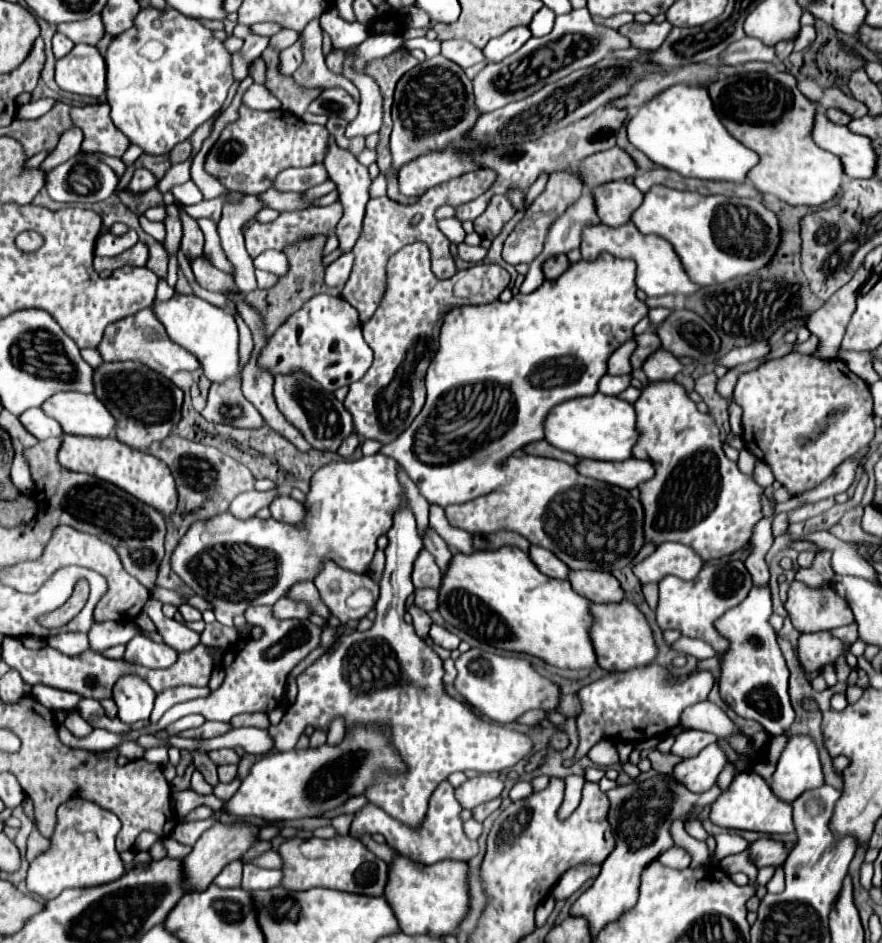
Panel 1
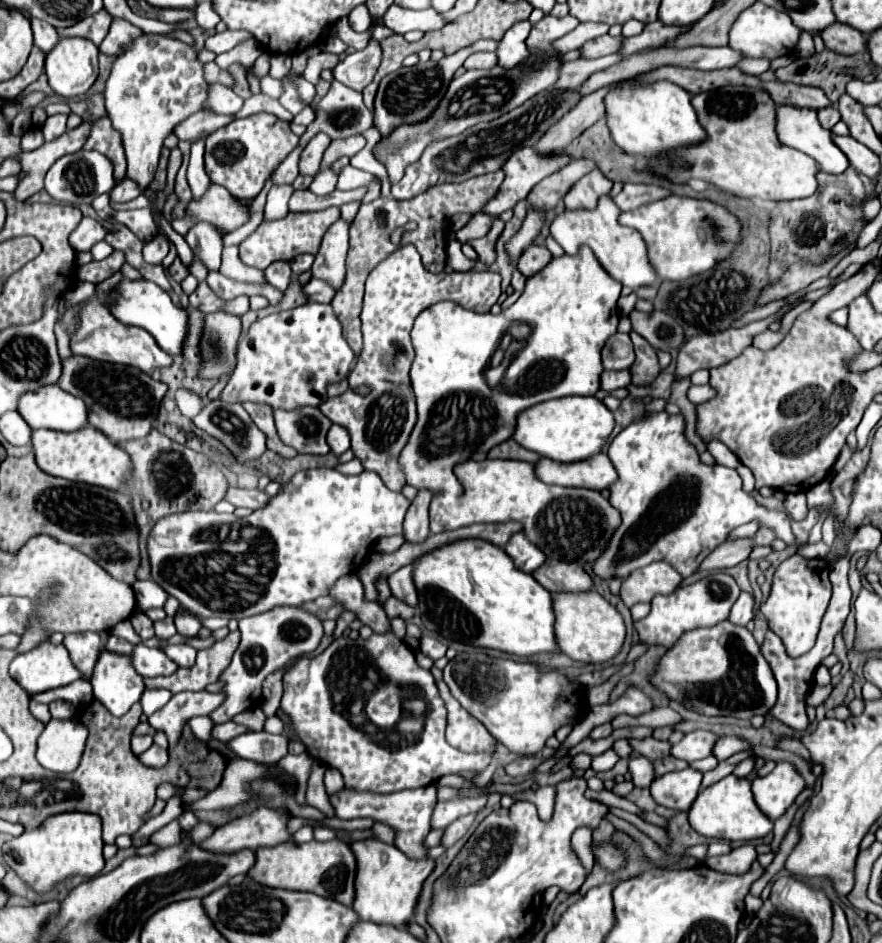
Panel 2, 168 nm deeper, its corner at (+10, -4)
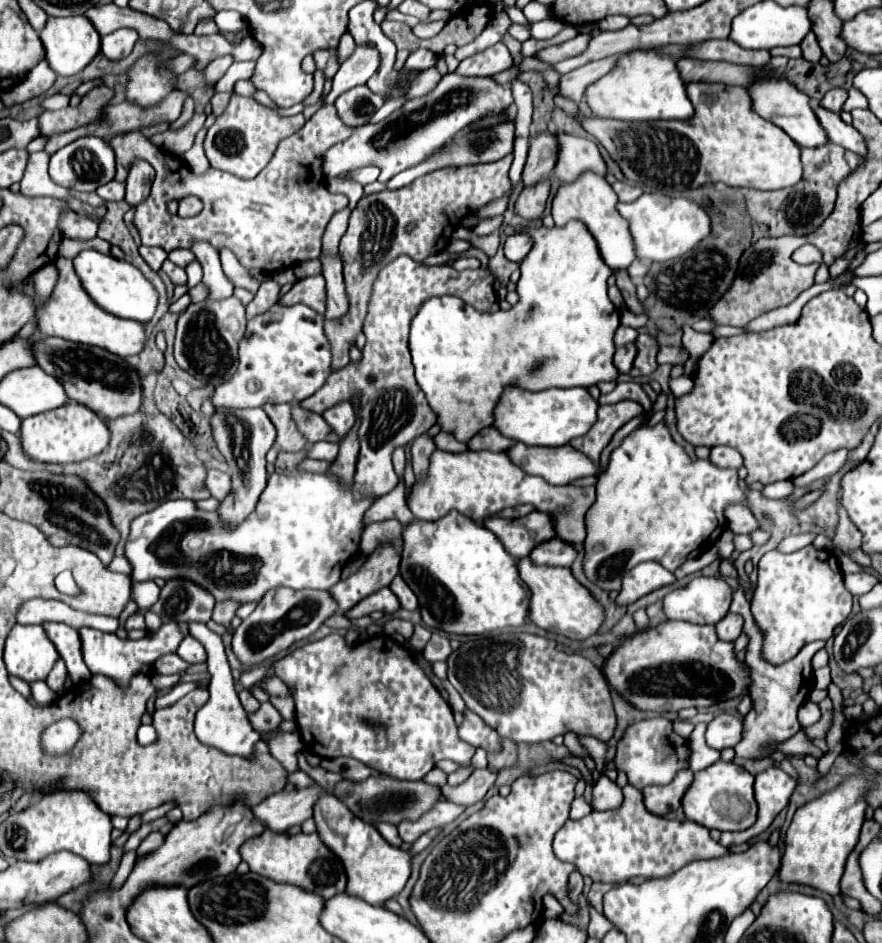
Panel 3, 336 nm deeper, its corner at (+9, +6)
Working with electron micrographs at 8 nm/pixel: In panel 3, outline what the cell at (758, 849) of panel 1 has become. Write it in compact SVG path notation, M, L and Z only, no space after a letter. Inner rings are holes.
M633 785L623 787L625 801L619 809L613 811L603 811L603 813L589 813L587 817L579 821L567 821L555 835L553 841L553 851L561 861L573 863L581 875L589 875L593 881L627 881L631 877L665 877L671 871L681 869L689 861L695 859L715 859L715 857L725 857L731 851L717 841L711 839L709 829L695 823L695 821L675 821L667 817L657 817L651 811L647 811L643 803L643 793L635 789Z

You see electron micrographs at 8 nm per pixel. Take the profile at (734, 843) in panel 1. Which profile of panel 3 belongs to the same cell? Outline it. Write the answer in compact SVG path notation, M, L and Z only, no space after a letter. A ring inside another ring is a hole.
M771 767L771 769L763 771L763 773L759 773L755 777L755 799L759 803L757 823L753 827L745 829L745 831L721 833L719 843L725 845L725 847L741 845L745 841L751 841L759 833L763 833L771 825L775 815L783 807L787 807L789 797L793 795L795 787L797 787L797 779L789 777L779 767Z

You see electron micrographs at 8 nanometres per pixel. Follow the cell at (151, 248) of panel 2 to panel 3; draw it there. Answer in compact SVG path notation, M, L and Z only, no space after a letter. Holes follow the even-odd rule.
M141 245L141 247L139 247L139 253L141 253L141 257L149 263L149 267L151 267L153 271L159 271L161 265L163 265L163 261L167 259L167 253L165 253L161 247L145 247L145 245Z

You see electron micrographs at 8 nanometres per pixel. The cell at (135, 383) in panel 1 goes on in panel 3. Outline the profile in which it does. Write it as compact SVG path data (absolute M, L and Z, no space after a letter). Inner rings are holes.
M47 337L45 341L37 343L35 357L45 373L57 377L63 383L69 399L89 407L103 419L133 415L141 409L143 401L141 375L123 357L117 357L93 345L79 345L57 337Z

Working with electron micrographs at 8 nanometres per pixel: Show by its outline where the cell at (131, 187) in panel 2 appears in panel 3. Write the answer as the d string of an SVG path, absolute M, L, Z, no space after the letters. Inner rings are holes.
M113 179L113 181L105 183L105 185L101 185L97 189L97 193L99 193L99 197L103 201L121 201L125 197L125 183L119 183L119 181Z

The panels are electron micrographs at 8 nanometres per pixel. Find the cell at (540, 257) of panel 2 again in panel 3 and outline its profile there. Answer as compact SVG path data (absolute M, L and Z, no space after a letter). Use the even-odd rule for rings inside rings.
M525 233L511 235L511 237L507 237L507 241L505 241L505 257L507 257L509 261L521 263L521 261L529 255L531 247L533 247L533 241L531 241L529 235L525 235Z

